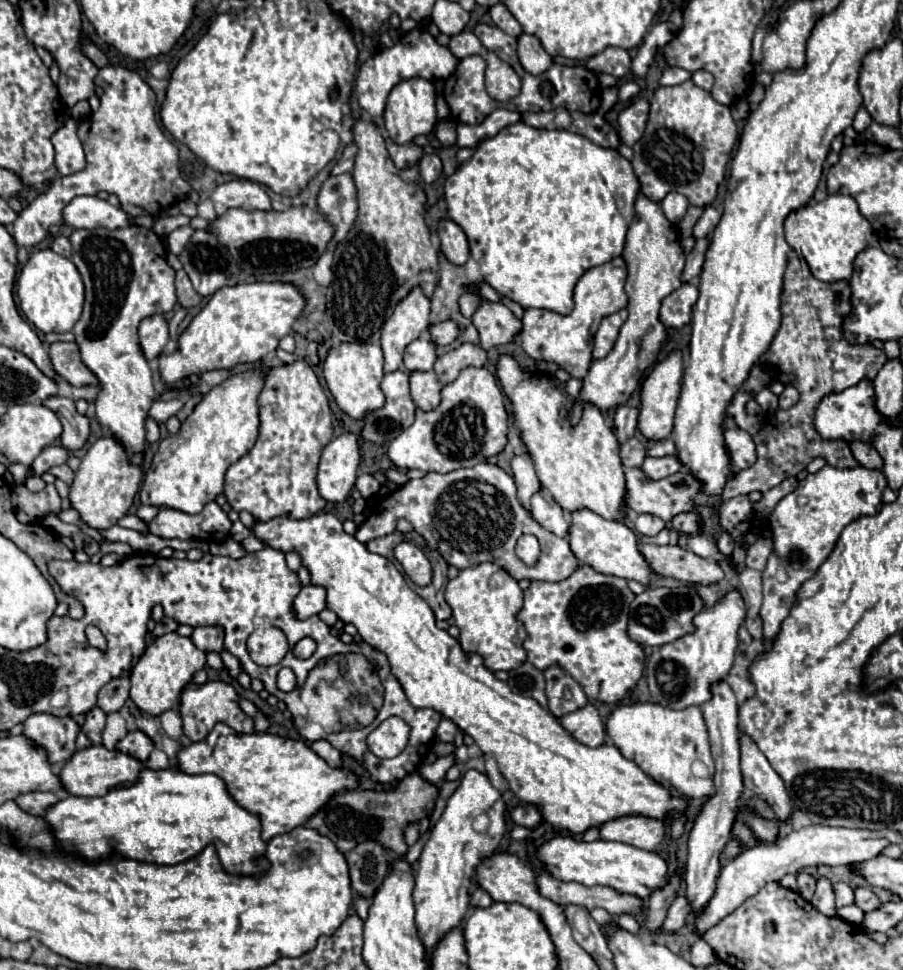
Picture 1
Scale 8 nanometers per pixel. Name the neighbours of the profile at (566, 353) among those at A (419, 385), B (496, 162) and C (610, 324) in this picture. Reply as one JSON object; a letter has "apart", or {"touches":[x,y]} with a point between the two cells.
{"A":"apart","B":{"touches":[572,291]},"C":{"touches":[599,326]}}

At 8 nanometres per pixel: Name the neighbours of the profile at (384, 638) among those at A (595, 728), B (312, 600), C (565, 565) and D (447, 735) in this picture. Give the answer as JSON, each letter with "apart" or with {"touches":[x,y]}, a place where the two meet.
{"A":{"touches":[577,739]},"B":{"touches":[325,591]},"C":{"touches":[358,541]},"D":{"touches":[452,721]}}

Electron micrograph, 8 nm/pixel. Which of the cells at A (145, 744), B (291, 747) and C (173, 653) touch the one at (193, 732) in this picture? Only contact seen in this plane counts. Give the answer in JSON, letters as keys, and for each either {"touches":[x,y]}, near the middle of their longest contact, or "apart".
{"A":"apart","B":{"touches":[225,725]},"C":{"touches":[179,697]}}

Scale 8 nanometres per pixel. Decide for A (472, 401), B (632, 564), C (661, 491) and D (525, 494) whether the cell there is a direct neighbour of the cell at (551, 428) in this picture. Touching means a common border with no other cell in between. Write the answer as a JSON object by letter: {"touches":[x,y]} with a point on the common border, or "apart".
{"A":{"touches":[500,385]},"B":{"touches":[598,514]},"C":{"touches":[625,491]},"D":{"touches":[535,469]}}

